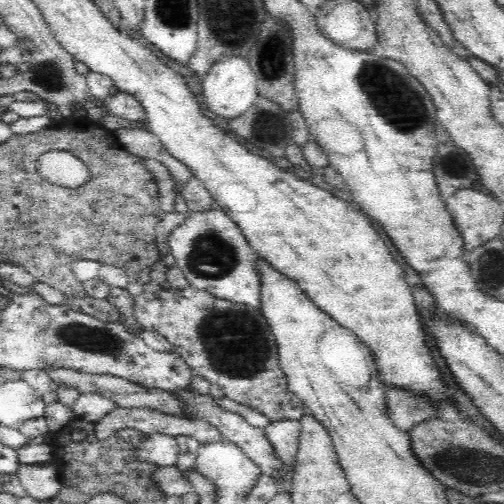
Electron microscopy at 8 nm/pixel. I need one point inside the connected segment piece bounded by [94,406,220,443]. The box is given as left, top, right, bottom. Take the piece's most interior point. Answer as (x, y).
(145, 419)

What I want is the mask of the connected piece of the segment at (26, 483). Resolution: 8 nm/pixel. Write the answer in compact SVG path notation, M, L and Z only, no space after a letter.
M22 465L17 472L27 496L37 501L52 500L57 493L57 467Z

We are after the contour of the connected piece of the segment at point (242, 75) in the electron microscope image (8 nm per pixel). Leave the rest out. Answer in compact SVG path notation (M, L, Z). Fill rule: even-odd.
M228 57L227 60L220 61L208 73L208 76L203 80L201 85L209 109L214 114L226 118L229 122L247 113L251 109L251 106L255 105L255 100L258 98L255 72L249 65L249 61L242 59L242 57Z

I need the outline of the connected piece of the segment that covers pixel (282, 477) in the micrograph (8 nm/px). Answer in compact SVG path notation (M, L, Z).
M300 420L272 421L265 428L265 433L272 445L272 456L276 457L276 471L272 478L276 481L278 492L290 495L303 423Z

